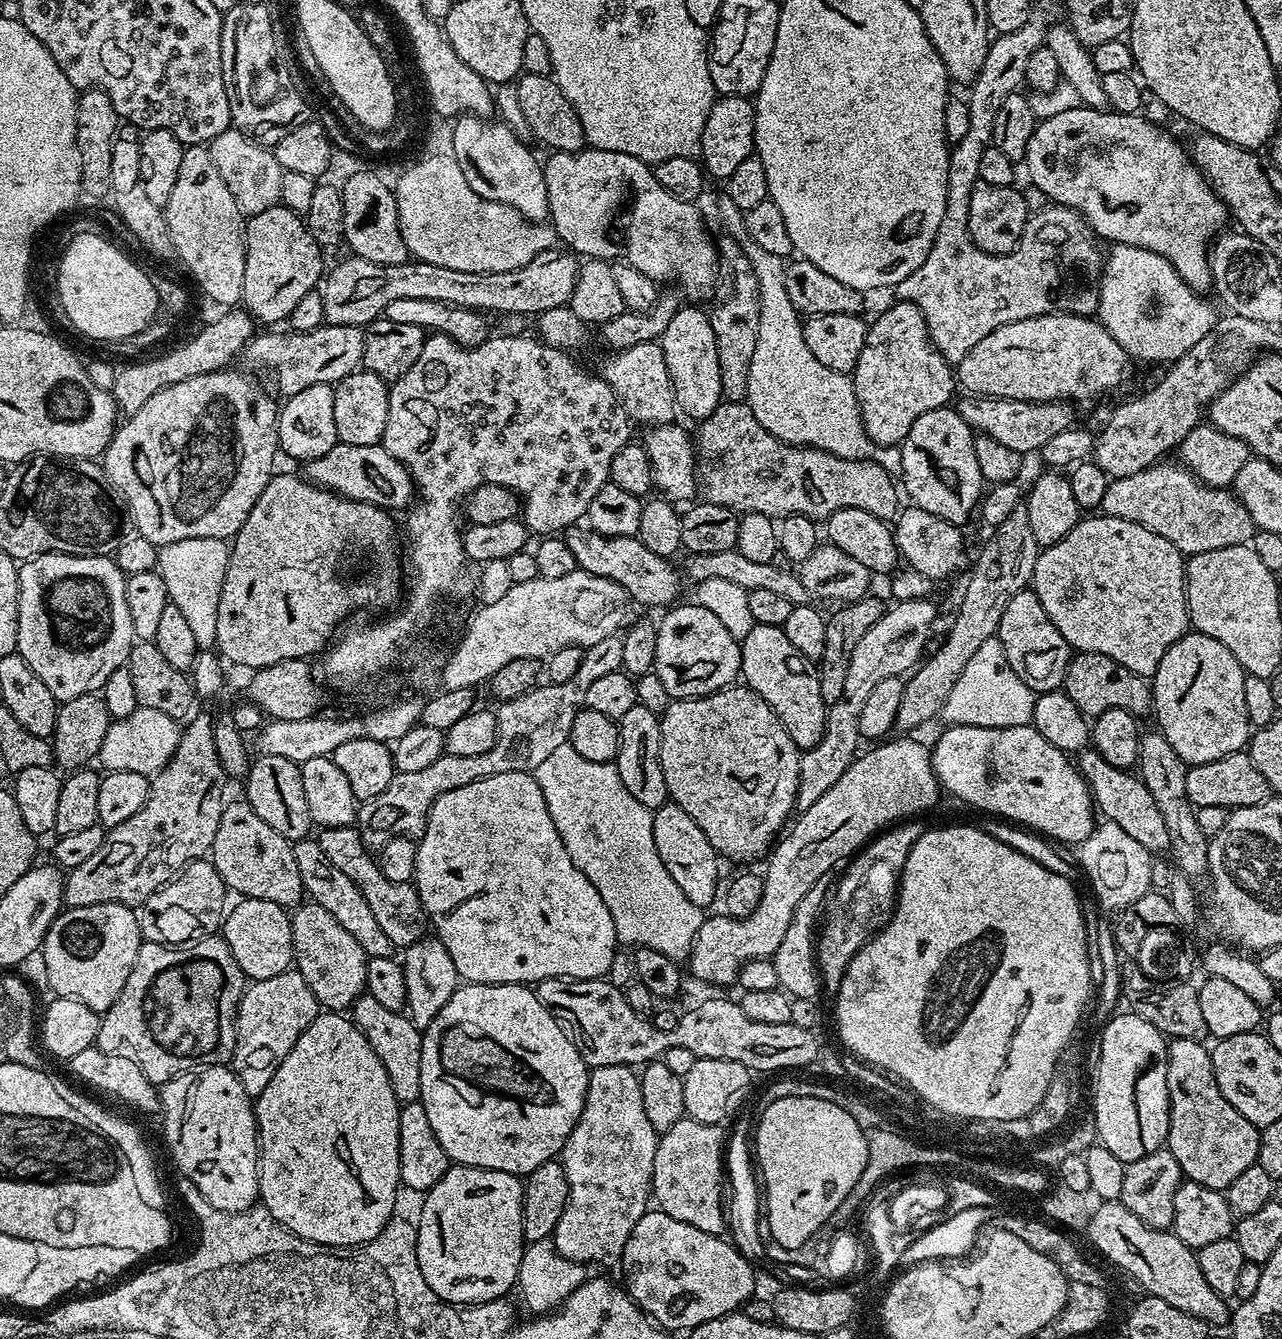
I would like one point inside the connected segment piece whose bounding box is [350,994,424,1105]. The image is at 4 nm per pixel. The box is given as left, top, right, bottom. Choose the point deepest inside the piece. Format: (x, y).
(392, 1036)

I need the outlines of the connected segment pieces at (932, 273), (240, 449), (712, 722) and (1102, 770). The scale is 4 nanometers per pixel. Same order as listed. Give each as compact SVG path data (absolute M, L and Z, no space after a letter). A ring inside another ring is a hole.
M957 144L951 145L948 165L952 168L956 168L956 172L952 172L952 192L946 190L946 210L942 214L942 223L938 226L938 234L930 246L930 254L926 258L926 262L922 262L922 266L918 266L918 270L914 270L914 274L902 278L902 282L898 282L894 285L894 293L896 292L895 299L897 301L915 301L917 298L920 298L916 296L928 296L929 305L927 304L927 307L930 309L930 335L932 337L932 344L946 357L949 364L953 366L960 365L962 358L966 358L966 354L970 354L970 350L974 350L974 346L978 346L978 342L982 342L982 338L986 338L994 330L998 330L998 326L1002 326L1003 324L1022 322L1026 318L1034 318L1042 314L1050 314L1051 312L1073 312L1076 316L1092 316L1096 308L1100 305L1102 252L1096 249L1097 241L1094 239L1093 233L1090 231L1088 225L1084 223L1084 219L1080 216L1080 213L1075 212L1072 208L1065 208L1062 204L1045 206L1033 211L1031 215L1029 215L1026 226L1024 227L1024 233L1020 236L1020 241L1016 243L1016 248L1013 252L1007 252L1001 256L983 252L983 250L972 241L968 234L970 194L978 183L978 180L972 176L972 172L968 172L968 168L972 168L972 144L964 144L964 148L958 147Z
M232 371L198 374L158 390L158 394L117 427L104 449L104 473L122 494L131 527L133 524L136 527L133 529L146 542L163 546L182 539L231 541L242 522L246 522L250 510L254 510L258 494L272 480L272 467L278 457L278 404L264 393L263 386L254 377Z
M747 686L723 688L709 696L695 696L689 700L673 699L667 710L660 716L660 761L662 762L662 774L666 778L671 803L682 806L682 810L686 810L686 814L690 814L690 818L694 818L694 822L698 822L698 826L701 828L702 834L706 834L710 846L714 846L716 855L725 861L756 860L759 856L764 858L769 855L770 849L775 845L781 833L785 831L796 807L800 753L801 749L796 747L796 743L792 741L790 734L786 734L782 722L774 714L774 710L770 710L767 702Z
M1091 746L1079 753L1078 767L1092 791L1097 813L1107 823L1122 826L1122 830L1126 830L1126 834L1130 834L1134 842L1142 842L1147 852L1164 854L1169 851L1170 837L1167 834L1166 822L1162 818L1162 810L1158 810L1158 802L1154 802L1154 797L1150 790L1146 790L1139 775L1118 766L1110 766L1110 762L1106 762L1106 758L1102 758L1102 754L1098 754Z

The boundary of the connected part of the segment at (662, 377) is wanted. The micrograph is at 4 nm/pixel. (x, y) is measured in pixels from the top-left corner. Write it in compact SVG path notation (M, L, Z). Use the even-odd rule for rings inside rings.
M649 342L622 348L611 353L612 357L604 364L602 375L604 380L614 390L614 394L620 399L620 404L627 410L633 421L642 420L646 426L670 424L677 419L678 409L674 398L674 386L670 382L670 370L666 370L666 358L659 343Z

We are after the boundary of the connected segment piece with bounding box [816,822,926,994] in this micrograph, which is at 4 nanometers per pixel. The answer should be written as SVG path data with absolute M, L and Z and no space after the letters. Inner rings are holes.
M897 822L869 840L847 861L848 869L844 877L834 884L830 907L827 909L828 917L826 912L816 936L816 967L825 993L834 994L838 991L844 971L850 966L854 954L858 954L860 947L867 944L892 919L904 863L914 842L918 842L926 830L925 825L916 823L920 822Z

